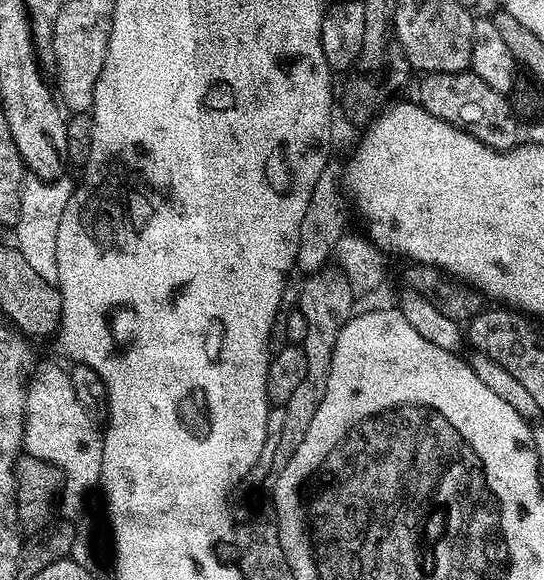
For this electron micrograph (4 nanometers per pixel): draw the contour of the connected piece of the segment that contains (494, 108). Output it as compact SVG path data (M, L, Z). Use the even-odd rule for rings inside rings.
M469 70L464 72L427 72L420 79L420 89L418 103L424 110L428 110L428 114L456 126L498 152L507 152L509 148L518 147L520 121L510 108L509 99L503 93L492 90L492 86L488 86L488 82L484 82L484 78L480 78L476 73Z

